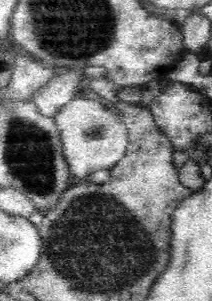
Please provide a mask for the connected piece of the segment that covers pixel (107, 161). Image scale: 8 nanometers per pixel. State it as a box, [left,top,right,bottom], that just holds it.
[55,96,129,181]

